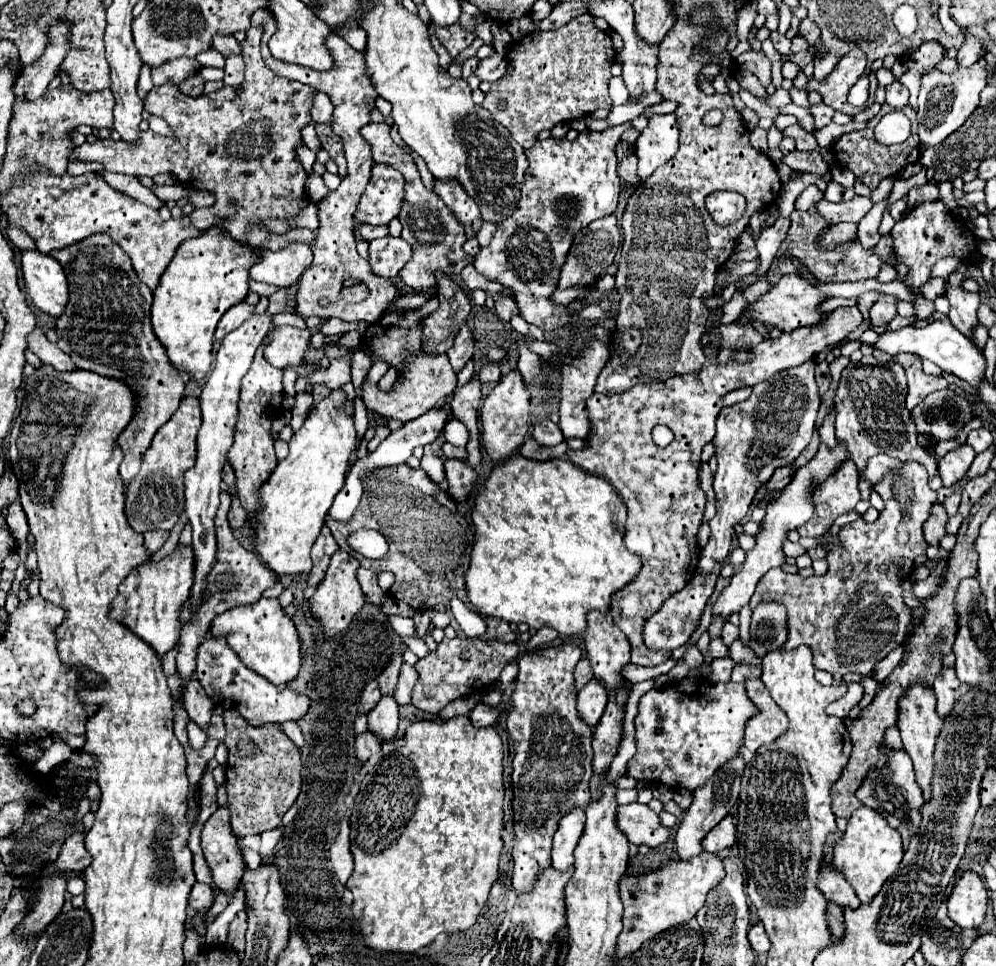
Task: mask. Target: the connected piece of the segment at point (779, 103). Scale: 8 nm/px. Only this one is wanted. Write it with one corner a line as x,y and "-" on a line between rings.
777,89
773,95
765,97
765,103
771,107
785,107
789,103
789,95
785,89

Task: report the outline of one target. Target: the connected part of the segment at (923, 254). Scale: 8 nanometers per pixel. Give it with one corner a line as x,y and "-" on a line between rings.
939,199
913,207
901,221
895,223
891,235
895,239
895,247
893,247
895,253
909,267
909,275
907,275
905,285
909,285
911,289
919,289
923,283
927,283
931,267
943,257
953,255
959,261
971,263
971,251
973,251
973,261
975,261
975,257
979,259
977,241
975,241
973,231
969,229
969,225
965,225
965,223
957,221
955,217
947,215
945,205

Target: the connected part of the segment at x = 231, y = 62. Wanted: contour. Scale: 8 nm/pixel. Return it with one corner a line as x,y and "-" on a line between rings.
231,55
225,59
225,83
231,87
237,87
243,81
243,59
239,55

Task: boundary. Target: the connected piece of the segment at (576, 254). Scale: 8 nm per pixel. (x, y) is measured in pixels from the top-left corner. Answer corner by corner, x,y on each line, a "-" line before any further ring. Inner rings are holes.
607,215
607,217
601,217
601,219
593,221
593,223
589,223
573,241
567,263
561,269
559,289
569,289
569,287
575,287
579,283
581,285
593,283
601,275
601,271
607,269
613,263
613,257
615,257
615,253
619,249
619,243
621,243
621,231
619,231
615,215

